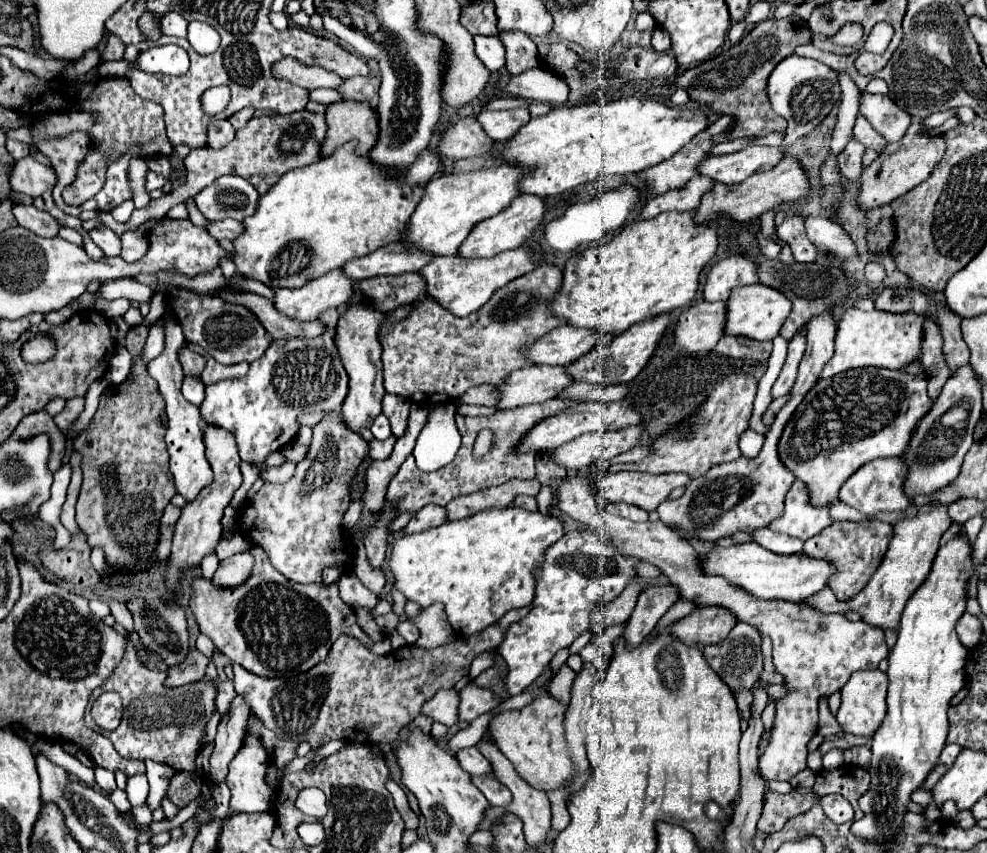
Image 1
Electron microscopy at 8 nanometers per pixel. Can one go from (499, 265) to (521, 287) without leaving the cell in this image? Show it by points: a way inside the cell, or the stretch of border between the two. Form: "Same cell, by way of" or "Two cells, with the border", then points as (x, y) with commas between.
Two cells, with the border (471, 314), (485, 305), (497, 292), (497, 289), (504, 287), (517, 277), (531, 273), (540, 265), (541, 261)

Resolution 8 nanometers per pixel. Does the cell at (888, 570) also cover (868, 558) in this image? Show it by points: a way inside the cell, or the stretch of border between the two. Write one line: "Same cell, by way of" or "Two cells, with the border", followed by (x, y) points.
Two cells, with the border (828, 588), (831, 588), (837, 599), (841, 601), (851, 600), (855, 595), (862, 592), (886, 557), (889, 545), (894, 537), (894, 525)

